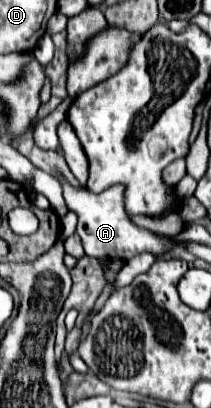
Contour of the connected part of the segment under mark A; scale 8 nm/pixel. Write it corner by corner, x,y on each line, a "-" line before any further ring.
56,175
56,179
62,183
64,189
64,199
70,211
78,213
78,229
76,233
82,239
84,251
90,257
120,257
124,261
142,255
142,253
150,253
154,257
162,257
164,253
170,253
174,245
178,245
180,241
176,241
174,237
168,235
160,235
160,233
152,233
144,227
138,227
132,217
126,213
124,209
124,193
126,187
124,185
112,185
102,193
92,193
86,187
72,187
64,175

